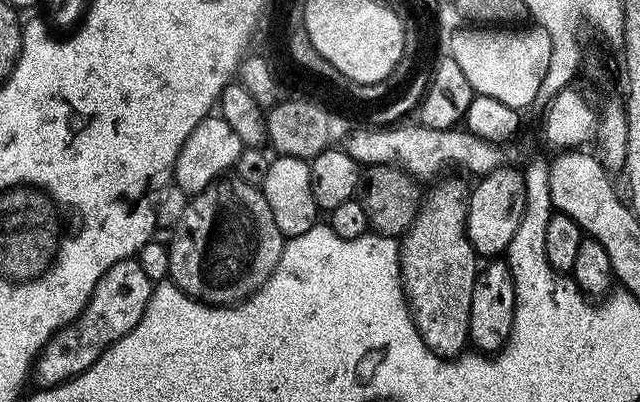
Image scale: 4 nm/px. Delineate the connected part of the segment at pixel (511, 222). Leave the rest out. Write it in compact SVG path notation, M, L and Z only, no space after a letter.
M502 167L485 175L479 181L481 183L475 185L471 191L468 234L479 257L501 257L509 251L512 240L516 240L516 232L520 232L520 224L526 211L526 175L521 169L510 169Z

